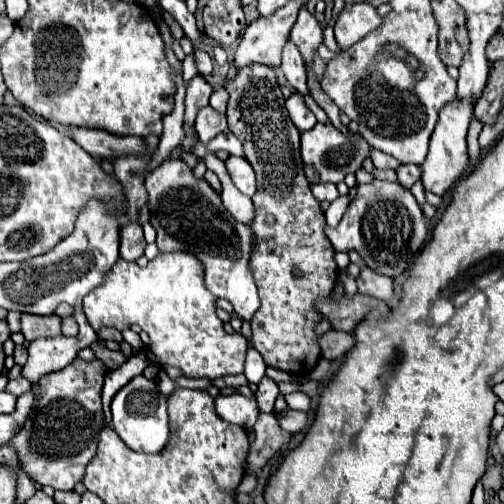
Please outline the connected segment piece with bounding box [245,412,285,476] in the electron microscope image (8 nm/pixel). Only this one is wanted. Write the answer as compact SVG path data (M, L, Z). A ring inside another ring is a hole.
M261 414L257 424L253 426L255 430L255 440L249 446L247 452L247 460L245 460L245 476L249 474L257 474L267 460L281 448L285 434L279 426L279 422L275 422L275 414Z

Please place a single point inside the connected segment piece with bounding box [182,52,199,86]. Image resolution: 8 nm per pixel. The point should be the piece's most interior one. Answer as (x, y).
(189, 68)

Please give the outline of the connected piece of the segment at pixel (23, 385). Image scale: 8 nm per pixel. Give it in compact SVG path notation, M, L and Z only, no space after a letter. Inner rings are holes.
M19 376L19 378L11 380L11 382L7 382L7 386L5 386L5 390L7 390L7 392L11 392L13 396L19 396L19 394L27 392L29 388L31 388L31 384L29 384L29 382L25 382L25 378L23 378L23 376Z

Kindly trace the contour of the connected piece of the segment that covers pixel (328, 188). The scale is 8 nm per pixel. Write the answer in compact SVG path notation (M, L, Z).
M311 184L311 192L317 200L329 200L329 202L333 202L339 196L335 184Z

